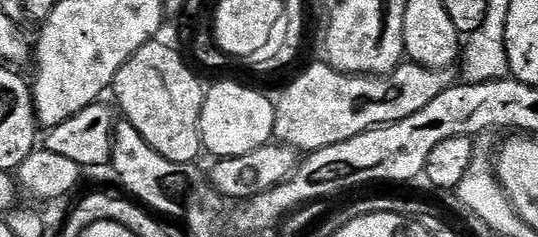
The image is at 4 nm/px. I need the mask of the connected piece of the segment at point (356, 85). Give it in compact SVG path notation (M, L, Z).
M403 62L398 65L395 72L390 72L386 76L351 76L348 72L337 72L329 63L321 63L304 69L283 90L282 97L277 97L274 106L274 140L302 154L319 152L322 148L336 146L336 142L348 142L348 138L356 138L373 128L412 118L416 110L424 110L428 102L440 98L444 90L453 88L456 83L456 72L453 67L422 68L413 62Z

